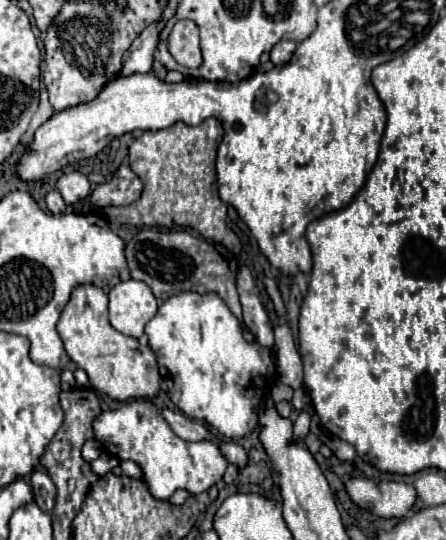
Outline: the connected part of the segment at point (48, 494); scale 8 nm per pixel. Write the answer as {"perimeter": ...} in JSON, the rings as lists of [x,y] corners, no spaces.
{"perimeter":[[[34,471],[30,477],[30,485],[34,491],[34,501],[44,509],[44,513],[50,513],[54,509],[56,501],[56,485],[44,471]]]}

